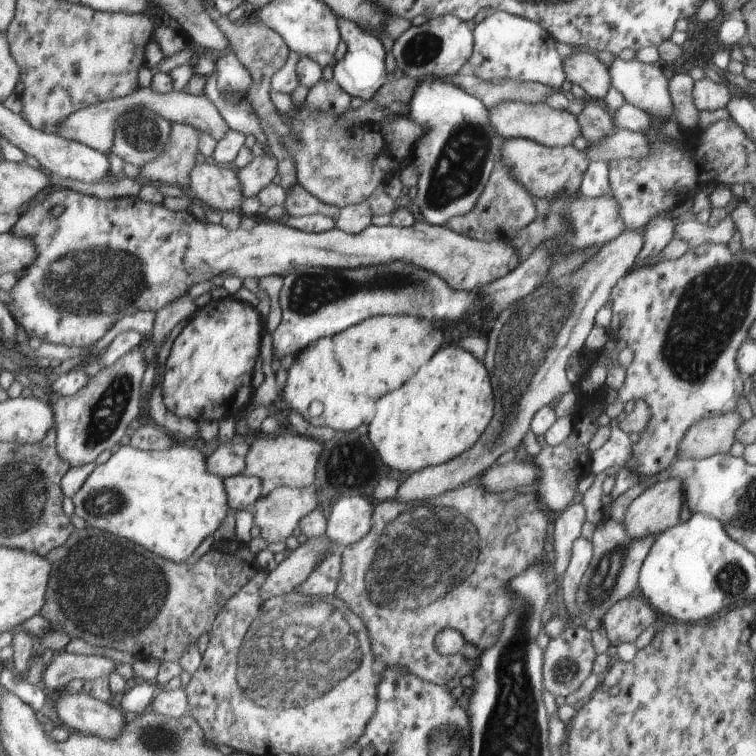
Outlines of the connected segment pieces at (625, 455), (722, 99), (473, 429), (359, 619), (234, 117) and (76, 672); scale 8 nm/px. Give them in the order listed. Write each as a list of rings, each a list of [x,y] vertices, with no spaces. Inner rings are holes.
[[[614,426],[610,438],[606,440],[600,450],[591,453],[591,472],[600,473],[606,468],[613,467],[616,471],[626,468],[626,464],[632,458],[632,445],[629,435],[623,432],[619,426]]]
[[[705,77],[694,84],[694,104],[699,111],[715,111],[732,100],[732,93],[724,83],[718,84]]]
[[[457,344],[444,346],[404,386],[376,402],[376,416],[368,426],[368,438],[384,466],[396,476],[414,474],[426,466],[458,458],[480,440],[494,416],[496,403],[484,363]]]
[[[480,483],[462,485],[432,499],[374,502],[370,532],[362,540],[342,547],[340,552],[340,580],[332,596],[344,600],[354,612],[350,614],[348,608],[340,608],[340,614],[358,634],[364,632],[370,637],[375,661],[384,668],[402,666],[414,676],[440,686],[456,676],[472,675],[478,657],[468,660],[460,654],[442,656],[434,646],[436,634],[446,628],[458,630],[478,650],[478,656],[494,646],[514,602],[514,594],[506,590],[510,578],[544,558],[550,516],[544,514],[541,505],[534,494],[519,494],[516,490],[496,494],[488,492]]]
[[[216,72],[212,73],[210,78],[206,80],[206,86],[204,86],[204,97],[212,101],[212,104],[216,106],[216,110],[220,112],[221,116],[228,122],[230,129],[244,134],[244,136],[254,136],[256,142],[265,149],[265,154],[273,156],[272,151],[268,149],[268,140],[266,140],[266,134],[260,126],[257,114],[252,112],[253,106],[248,100],[244,100],[241,104],[234,104],[230,100],[224,100],[220,92],[218,92],[218,80],[216,78]]]
[[[56,652],[51,664],[45,668],[42,680],[46,688],[60,692],[71,680],[88,681],[109,678],[116,670],[116,663],[104,656]]]

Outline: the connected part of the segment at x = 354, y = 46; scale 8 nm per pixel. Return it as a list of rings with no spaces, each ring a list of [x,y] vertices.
[[[340,16],[337,17],[341,39],[346,42],[348,49],[344,58],[339,60],[333,68],[333,79],[346,94],[350,94],[351,97],[361,98],[365,102],[371,99],[376,94],[376,90],[382,88],[382,84],[387,81],[384,44],[380,39],[362,32],[352,20],[340,18]]]

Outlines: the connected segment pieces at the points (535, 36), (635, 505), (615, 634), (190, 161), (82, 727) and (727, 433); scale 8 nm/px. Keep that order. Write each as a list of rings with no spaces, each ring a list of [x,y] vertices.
[[[493,10],[474,28],[473,56],[469,62],[474,76],[480,80],[532,81],[560,89],[567,79],[561,58],[553,36],[543,26],[506,11]]]
[[[669,478],[638,495],[626,508],[620,522],[635,541],[659,535],[681,522],[680,510],[684,502],[682,480]]]
[[[635,592],[614,604],[601,623],[610,644],[620,646],[622,642],[634,643],[646,628],[653,626],[656,616],[656,609]]]
[[[172,123],[170,140],[164,146],[164,152],[141,166],[144,180],[153,184],[177,185],[182,187],[190,184],[190,172],[196,166],[200,130],[193,125]]]
[[[84,692],[73,693],[68,696],[58,696],[56,702],[57,715],[60,720],[67,725],[67,728],[73,732],[78,731],[82,734],[91,734],[102,740],[116,741],[122,733],[125,732],[126,720],[122,710],[116,704],[110,701],[101,701],[93,696],[87,696]]]
[[[738,410],[698,420],[680,441],[676,457],[698,460],[718,453],[729,453],[736,443],[736,430],[742,423]]]

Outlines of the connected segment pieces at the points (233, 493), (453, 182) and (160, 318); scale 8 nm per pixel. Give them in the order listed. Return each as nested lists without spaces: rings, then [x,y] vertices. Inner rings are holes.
[[[243,473],[233,477],[223,479],[226,496],[228,496],[228,506],[230,510],[252,509],[254,502],[258,500],[262,482],[256,476],[246,476]]]
[[[420,76],[418,84],[414,86],[414,94],[410,104],[405,108],[408,118],[422,126],[426,134],[414,144],[411,151],[411,163],[418,171],[418,190],[415,201],[422,215],[422,220],[434,226],[446,227],[446,222],[452,218],[470,214],[486,183],[490,180],[495,165],[498,163],[502,138],[490,124],[486,105],[474,95],[462,90],[462,86],[454,86],[454,82],[446,82],[442,76]]]
[[[188,292],[178,300],[165,304],[155,312],[153,330],[147,339],[153,340],[155,347],[161,346],[171,330],[181,321],[193,316],[199,307],[196,301],[190,299]]]

